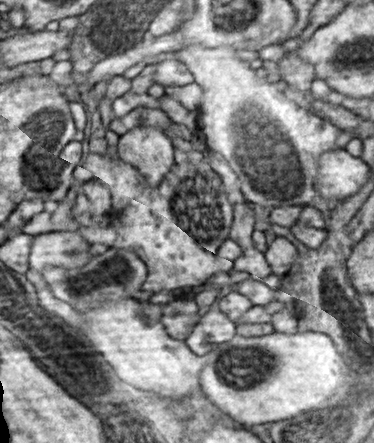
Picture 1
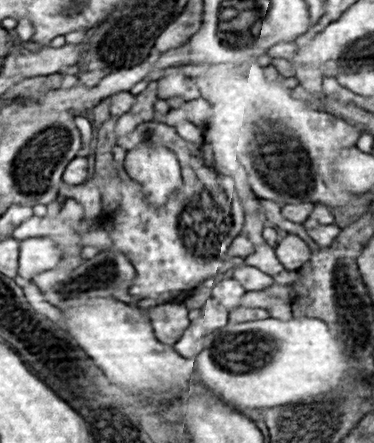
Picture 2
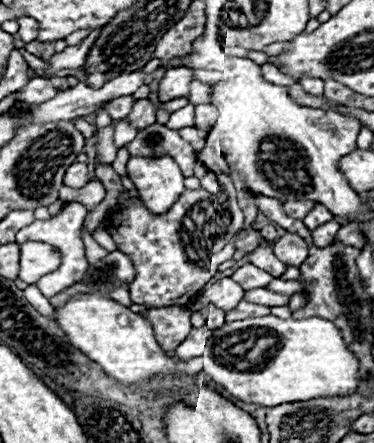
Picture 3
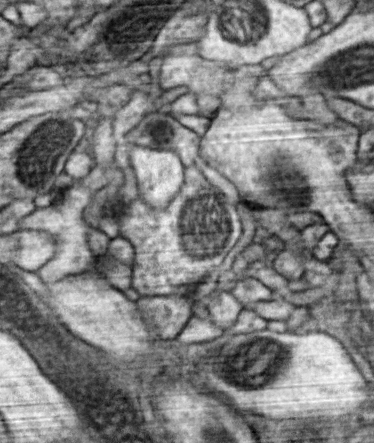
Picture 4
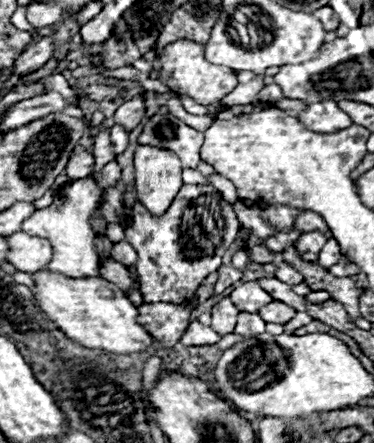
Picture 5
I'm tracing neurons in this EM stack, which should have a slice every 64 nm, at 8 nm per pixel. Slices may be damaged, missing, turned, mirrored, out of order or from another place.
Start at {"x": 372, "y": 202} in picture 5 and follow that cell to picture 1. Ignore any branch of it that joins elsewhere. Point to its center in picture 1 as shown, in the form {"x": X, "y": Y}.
{"x": 339, "y": 173}

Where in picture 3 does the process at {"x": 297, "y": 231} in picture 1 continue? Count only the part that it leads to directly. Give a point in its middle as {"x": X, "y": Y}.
{"x": 323, "y": 234}

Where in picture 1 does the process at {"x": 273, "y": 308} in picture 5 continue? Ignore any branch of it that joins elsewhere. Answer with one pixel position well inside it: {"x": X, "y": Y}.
{"x": 255, "y": 315}

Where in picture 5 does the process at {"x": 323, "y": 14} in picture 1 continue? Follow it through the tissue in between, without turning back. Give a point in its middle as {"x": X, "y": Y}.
{"x": 349, "y": 2}

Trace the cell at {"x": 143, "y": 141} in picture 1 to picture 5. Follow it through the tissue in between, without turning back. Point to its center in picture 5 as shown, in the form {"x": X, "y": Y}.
{"x": 158, "y": 174}

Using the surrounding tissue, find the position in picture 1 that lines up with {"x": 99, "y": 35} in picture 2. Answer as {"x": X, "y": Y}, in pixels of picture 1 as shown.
{"x": 93, "y": 20}

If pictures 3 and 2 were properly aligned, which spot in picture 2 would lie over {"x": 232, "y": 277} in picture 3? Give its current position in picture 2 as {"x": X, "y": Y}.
{"x": 233, "y": 281}

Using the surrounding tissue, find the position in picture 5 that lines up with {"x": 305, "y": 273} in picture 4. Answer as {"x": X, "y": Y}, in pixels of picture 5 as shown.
{"x": 305, "y": 278}

